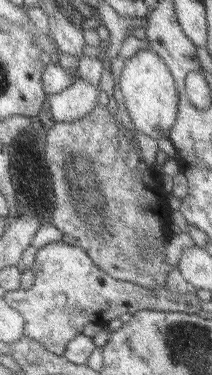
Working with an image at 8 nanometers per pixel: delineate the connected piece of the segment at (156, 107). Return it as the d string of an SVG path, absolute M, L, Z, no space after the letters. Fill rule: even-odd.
M149 49L136 51L123 60L117 79L117 87L123 96L123 116L129 121L134 133L139 132L151 139L167 138L176 118L178 97L176 85L166 65Z

